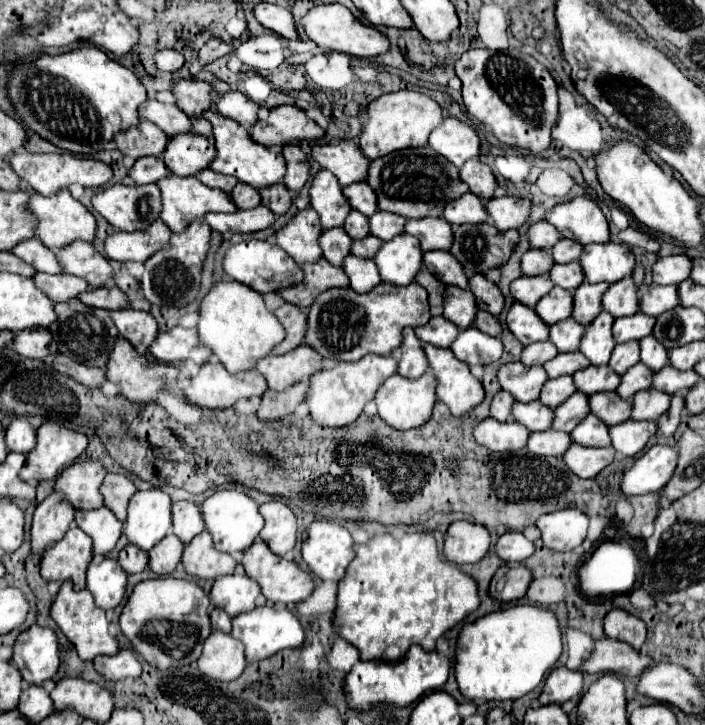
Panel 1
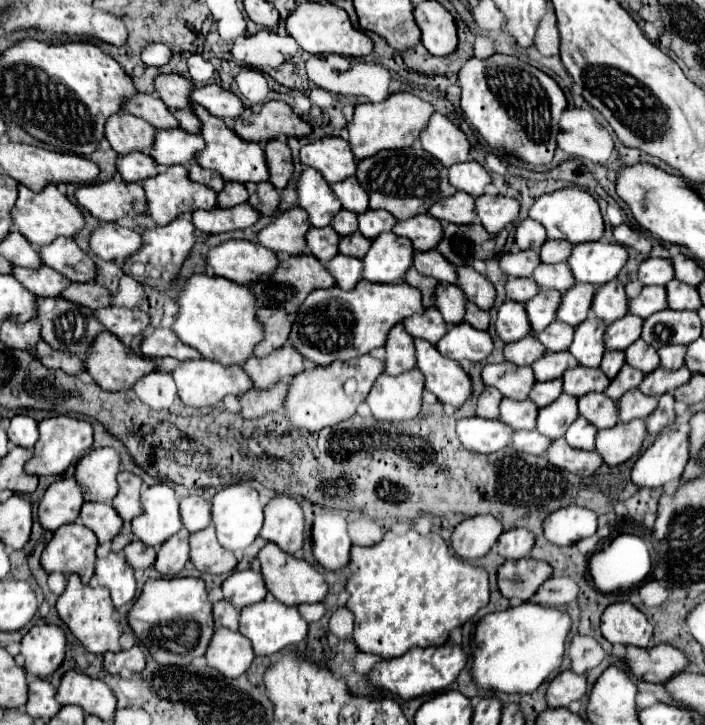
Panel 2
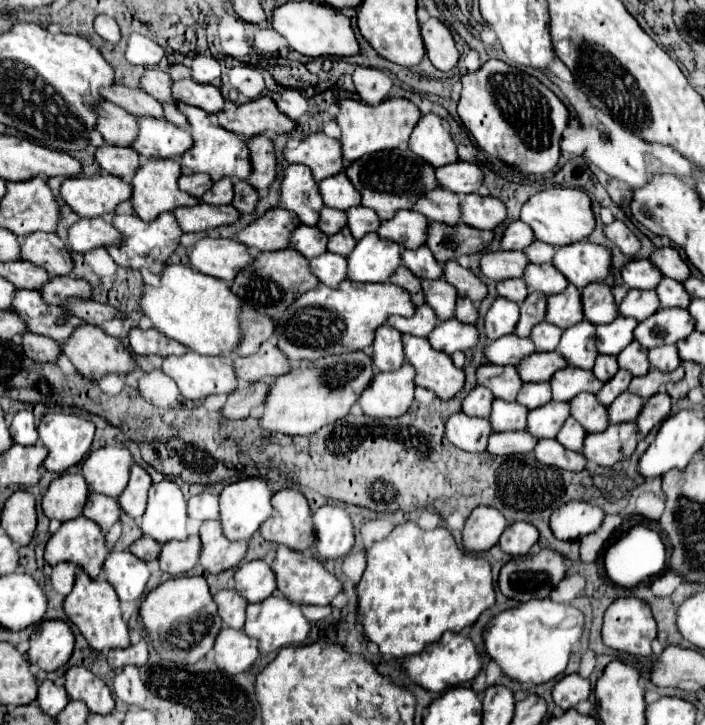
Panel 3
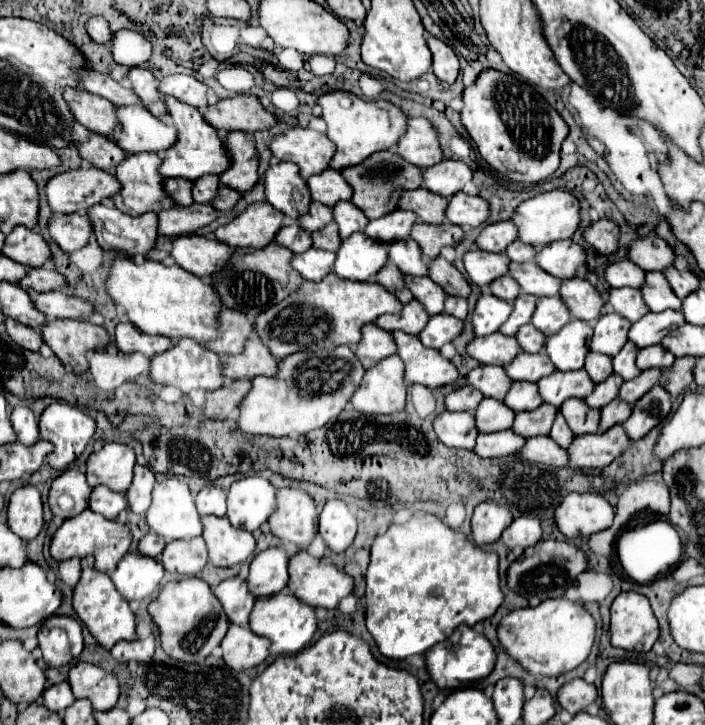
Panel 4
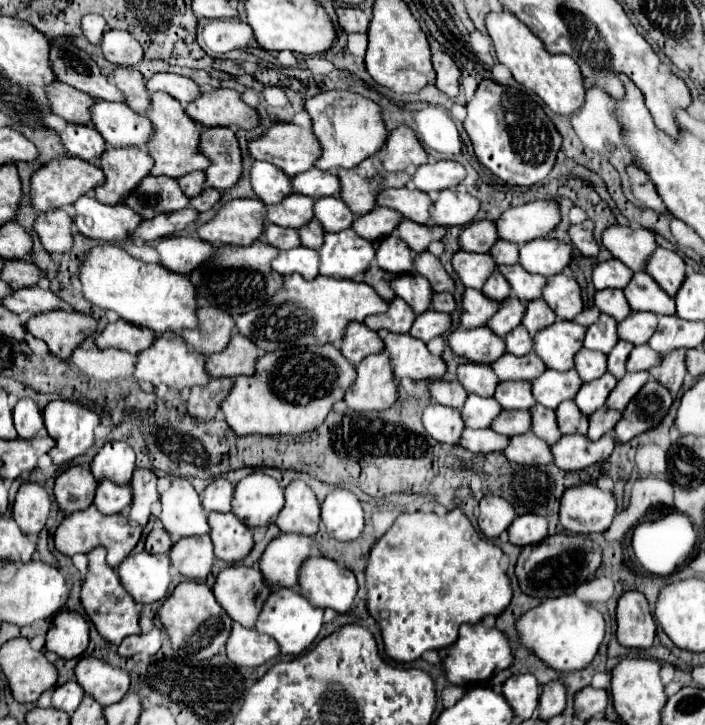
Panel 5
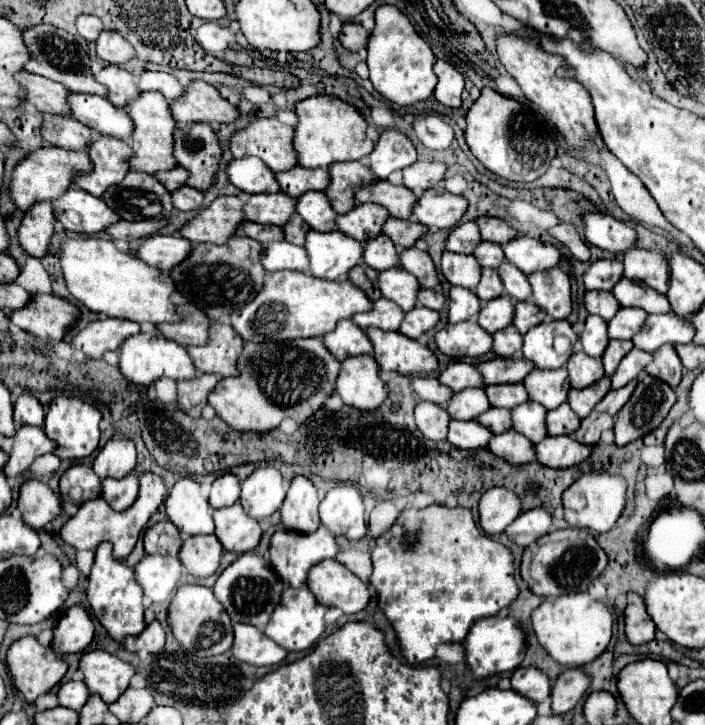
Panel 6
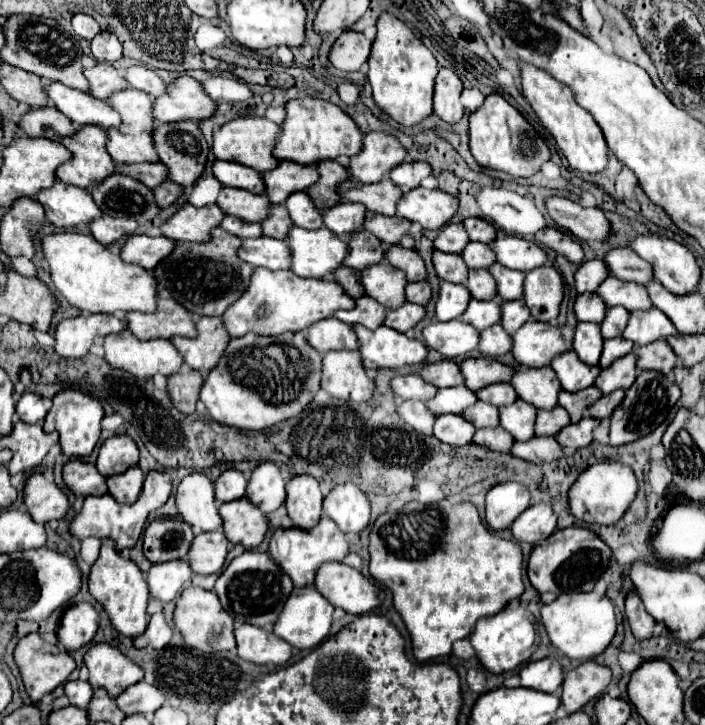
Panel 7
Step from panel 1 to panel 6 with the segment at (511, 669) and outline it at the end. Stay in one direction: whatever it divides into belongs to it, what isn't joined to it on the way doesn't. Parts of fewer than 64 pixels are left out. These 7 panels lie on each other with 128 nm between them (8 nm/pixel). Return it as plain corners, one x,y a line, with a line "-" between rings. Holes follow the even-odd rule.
584,592
566,594
566,596
558,596
552,602
550,600
542,602
532,612
532,628
536,632
540,646
558,664
578,668
592,662
606,650
612,638
612,614
608,612
608,606
604,602
598,602

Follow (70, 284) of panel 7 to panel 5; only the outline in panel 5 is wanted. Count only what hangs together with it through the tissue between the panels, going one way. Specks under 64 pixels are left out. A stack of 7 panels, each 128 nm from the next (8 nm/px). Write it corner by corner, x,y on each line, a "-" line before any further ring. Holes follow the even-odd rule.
98,244
80,268
84,296
104,310
114,310
122,320
144,326
156,334
196,328
196,288
186,274
176,274
162,264
146,264
132,258
116,244

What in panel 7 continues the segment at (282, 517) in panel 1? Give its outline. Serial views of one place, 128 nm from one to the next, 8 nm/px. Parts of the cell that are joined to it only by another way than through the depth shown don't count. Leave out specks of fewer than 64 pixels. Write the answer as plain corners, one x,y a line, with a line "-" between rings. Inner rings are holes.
308,474
292,476
292,480
286,484
286,492
286,510
294,526
302,530
314,528
322,510
322,492
318,480

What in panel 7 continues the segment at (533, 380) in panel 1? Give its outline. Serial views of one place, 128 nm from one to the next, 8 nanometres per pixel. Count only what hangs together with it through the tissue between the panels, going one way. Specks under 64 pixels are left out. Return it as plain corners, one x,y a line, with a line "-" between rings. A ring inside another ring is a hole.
442,360
436,364
426,364
426,366
422,366
420,376
438,388
464,384
464,376
460,372
460,366
454,360

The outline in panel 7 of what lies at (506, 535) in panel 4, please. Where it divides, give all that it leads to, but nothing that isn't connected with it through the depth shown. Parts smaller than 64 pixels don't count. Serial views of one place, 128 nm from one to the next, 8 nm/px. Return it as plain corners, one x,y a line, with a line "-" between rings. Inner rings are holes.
548,504
530,506
522,512
520,518
514,520
510,530
518,542
538,544
556,530
556,514

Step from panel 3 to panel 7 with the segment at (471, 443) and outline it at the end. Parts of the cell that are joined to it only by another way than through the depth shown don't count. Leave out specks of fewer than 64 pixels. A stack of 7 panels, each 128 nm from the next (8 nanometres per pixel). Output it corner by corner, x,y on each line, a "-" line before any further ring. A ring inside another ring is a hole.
406,400
398,408
400,408
400,418
408,422
416,432
432,436
432,426
436,422
436,416
426,408
424,402

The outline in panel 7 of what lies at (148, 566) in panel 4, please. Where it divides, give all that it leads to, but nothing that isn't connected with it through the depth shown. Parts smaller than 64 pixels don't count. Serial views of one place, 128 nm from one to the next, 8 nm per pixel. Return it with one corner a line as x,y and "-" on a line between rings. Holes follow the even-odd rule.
170,560
164,564
152,564
152,568
146,572
146,582
154,598
168,602
180,594
190,576
192,570
186,560

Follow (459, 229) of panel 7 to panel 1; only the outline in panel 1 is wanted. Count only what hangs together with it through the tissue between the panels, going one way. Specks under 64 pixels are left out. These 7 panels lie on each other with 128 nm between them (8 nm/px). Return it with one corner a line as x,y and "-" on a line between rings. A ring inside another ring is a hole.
542,220
542,222
536,222
530,226
528,238
530,238
532,248
546,248
548,250
562,238
562,234
550,222

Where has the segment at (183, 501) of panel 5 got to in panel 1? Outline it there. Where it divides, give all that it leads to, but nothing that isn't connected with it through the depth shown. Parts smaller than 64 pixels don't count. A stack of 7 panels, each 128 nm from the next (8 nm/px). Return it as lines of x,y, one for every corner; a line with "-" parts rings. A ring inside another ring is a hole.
158,488
136,492
128,502
124,534
130,544
148,552
172,530
170,496

